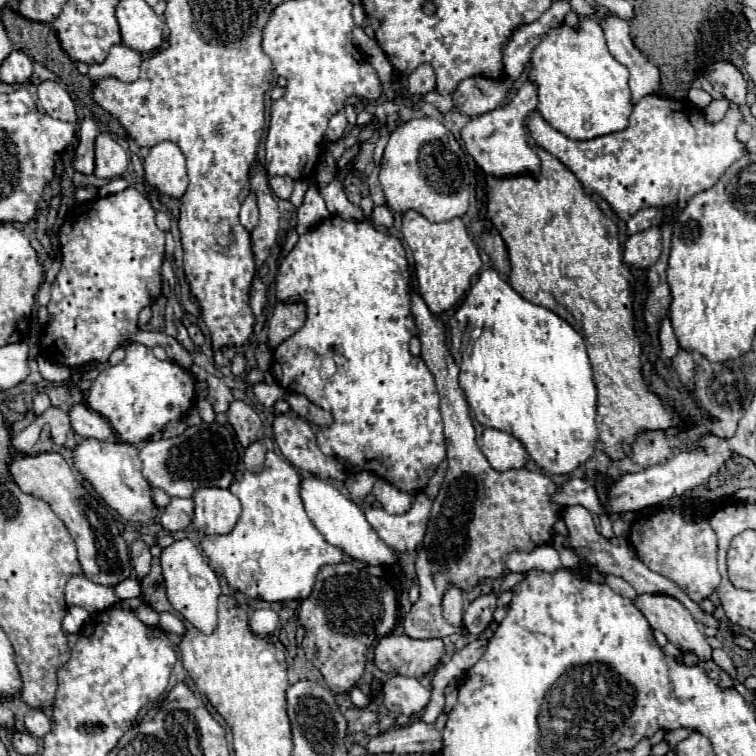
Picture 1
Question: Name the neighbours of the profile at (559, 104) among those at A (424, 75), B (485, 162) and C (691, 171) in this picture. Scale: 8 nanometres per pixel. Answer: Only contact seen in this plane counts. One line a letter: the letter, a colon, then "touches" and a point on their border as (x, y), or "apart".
A: apart
B: touches (536, 91)
C: touches (583, 139)

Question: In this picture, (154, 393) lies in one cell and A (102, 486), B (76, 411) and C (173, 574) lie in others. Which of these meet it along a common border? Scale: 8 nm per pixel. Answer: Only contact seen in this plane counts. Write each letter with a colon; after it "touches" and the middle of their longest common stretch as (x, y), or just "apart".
A: touches (127, 442)
B: touches (103, 418)
C: apart

